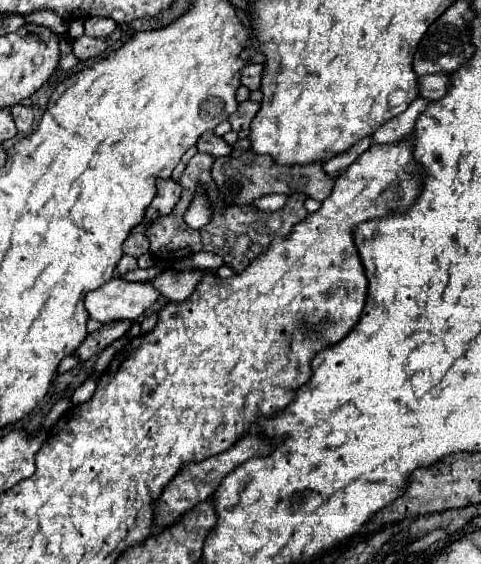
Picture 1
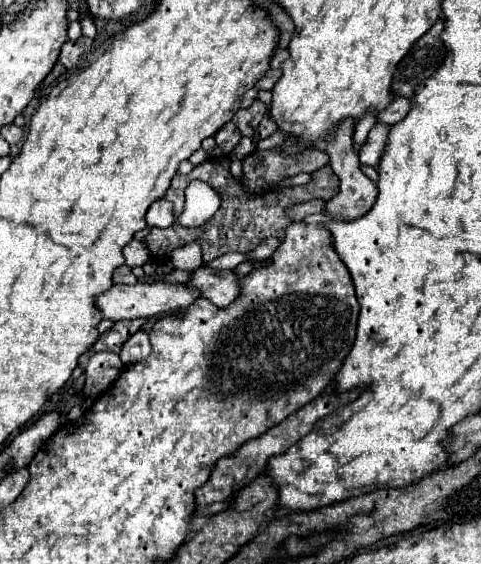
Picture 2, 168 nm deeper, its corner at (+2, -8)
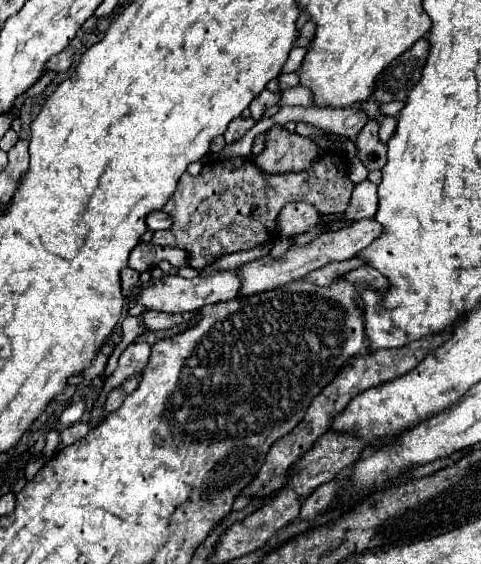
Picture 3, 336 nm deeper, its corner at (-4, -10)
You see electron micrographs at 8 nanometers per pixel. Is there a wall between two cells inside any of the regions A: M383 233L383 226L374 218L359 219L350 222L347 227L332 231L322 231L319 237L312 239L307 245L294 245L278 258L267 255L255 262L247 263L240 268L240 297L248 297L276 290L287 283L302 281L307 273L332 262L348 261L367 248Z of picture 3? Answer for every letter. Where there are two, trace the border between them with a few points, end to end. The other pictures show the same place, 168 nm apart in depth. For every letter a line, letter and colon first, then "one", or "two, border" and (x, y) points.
A: one

